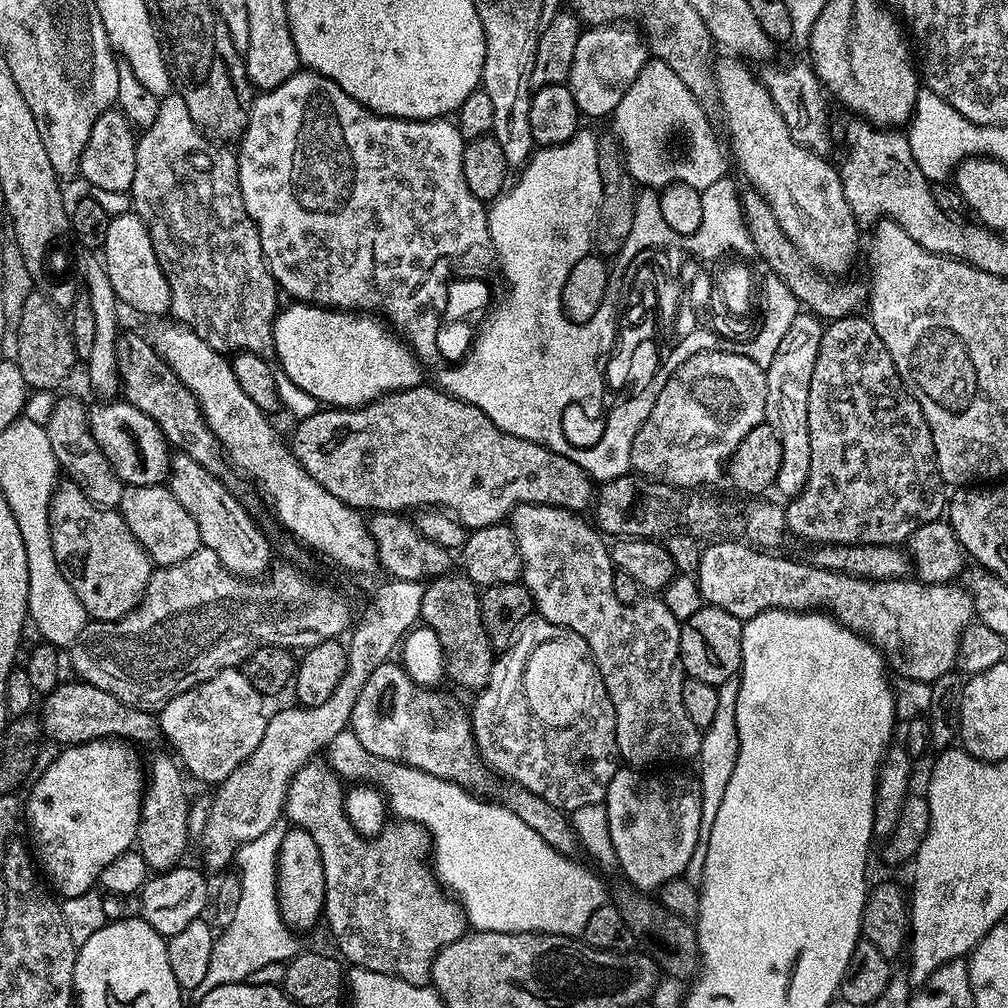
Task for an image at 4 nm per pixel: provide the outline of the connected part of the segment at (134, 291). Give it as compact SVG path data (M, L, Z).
M135 211L113 216L110 219L110 230L106 230L106 242L102 249L104 273L114 286L114 294L121 305L141 312L144 318L164 318L172 311L172 291L162 266L154 254L154 242L150 242L148 228Z

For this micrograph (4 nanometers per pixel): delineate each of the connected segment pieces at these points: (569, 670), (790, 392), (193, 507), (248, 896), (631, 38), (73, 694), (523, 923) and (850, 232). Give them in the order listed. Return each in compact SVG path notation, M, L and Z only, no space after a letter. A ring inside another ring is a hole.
M536 614L524 621L519 633L510 647L503 649L493 659L490 670L490 682L486 687L475 693L476 701L470 707L472 717L472 733L476 739L476 745L480 751L480 759L493 773L496 772L506 779L512 780L513 785L530 790L530 794L538 794L546 802L553 804L555 808L562 808L571 814L582 806L591 804L603 804L606 798L606 790L610 786L610 778L614 778L616 769L621 767L620 751L618 750L618 738L616 737L616 715L614 714L614 702L610 702L610 694L606 690L606 682L602 682L600 667L592 656L588 643L574 630L558 626L550 622L546 617Z
M801 312L794 318L793 327L782 342L773 362L766 368L768 415L782 442L782 466L775 487L784 498L797 496L806 486L811 468L810 434L808 433L808 403L810 402L810 378L813 377L819 355L823 323L813 313Z
M176 454L171 457L166 484L172 489L174 498L190 510L194 522L198 522L201 545L214 550L226 570L235 576L260 578L273 567L272 548L263 530L252 521L253 513L240 503L239 496L231 487L224 485L227 483L221 477L203 468L194 458Z
M279 823L270 826L266 834L258 834L248 844L236 851L235 867L240 867L240 897L238 910L234 910L234 922L216 936L216 945L210 954L210 967L202 978L201 993L227 984L242 984L254 970L267 964L287 962L297 955L297 933L282 918L276 893L276 859L280 853L282 828Z
M602 24L581 31L578 46L574 50L574 66L570 66L566 81L581 113L585 117L611 117L618 102L622 102L622 94L630 90L634 78L638 78L649 59L650 49L645 37L635 27Z
M62 682L55 690L43 697L42 732L49 741L60 746L75 746L91 740L119 738L140 745L152 744L156 739L158 741L161 739L160 722L153 713L138 710L114 698L114 694L106 694L106 690L98 690L98 686L93 684L75 683Z
M351 730L338 734L338 738L328 744L326 760L332 771L345 781L378 786L385 797L392 799L392 808L400 820L411 820L424 827L434 845L434 875L464 909L469 929L477 932L545 932L576 938L583 933L586 922L590 922L590 914L606 903L603 882L592 872L568 872L573 861L546 846L546 842L542 842L542 838L538 838L538 834L534 834L518 814L508 809L507 803L491 804L488 800L479 800L476 797L479 795L452 780L426 774L414 766L378 758L358 742Z
M740 58L715 61L716 85L720 95L720 112L732 135L734 158L740 162L744 176L774 210L780 229L798 246L798 250L821 272L840 278L856 260L856 243L861 225L850 210L842 190L835 163L820 157L819 151L799 144L786 126L786 118L774 106L768 87L743 64ZM736 151L736 156L735 152Z

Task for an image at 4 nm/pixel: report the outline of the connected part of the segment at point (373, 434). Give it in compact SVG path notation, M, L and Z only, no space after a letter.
M421 386L418 388L407 388L401 392L389 392L388 395L380 397L378 400L371 400L369 404L363 404L360 408L334 408L331 406L325 407L323 410L319 410L314 413L313 416L310 416L305 419L301 419L296 425L296 433L293 434L292 438L290 437L290 447L293 454L296 456L298 462L303 466L308 474L314 479L317 480L318 485L325 487L330 494L334 494L334 497L341 499L342 502L349 504L352 508L359 508L361 510L367 510L369 513L375 514L378 512L398 512L401 514L407 513L409 510L407 508L416 508L415 510L443 510L453 516L455 516L456 521L460 524L463 524L465 529L475 530L478 528L485 528L491 524L499 524L501 522L507 521L511 517L512 512L520 504L549 504L555 508L568 508L574 513L580 514L585 510L583 508L591 509L594 504L594 481L587 472L584 471L582 466L578 466L578 462L574 462L570 458L566 458L562 454L558 454L554 450L549 448L543 448L540 444L535 444L529 440L523 440L518 438L514 434L506 434L498 426L494 426L494 422L490 422L490 418L482 410L478 410L478 406L473 404L467 404L465 400L459 400L456 396L449 396L447 392L441 390L439 387L431 386L432 388L427 388L427 386Z

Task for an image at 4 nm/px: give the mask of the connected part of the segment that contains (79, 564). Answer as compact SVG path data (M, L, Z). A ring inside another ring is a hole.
M64 478L57 483L56 493L52 496L50 524L54 558L60 563L65 578L70 586L74 586L74 594L78 594L82 606L92 620L121 620L140 605L140 598L144 595L144 587L148 585L154 565L138 538L130 534L130 526L126 526L119 511L90 502L90 498L86 498L84 491L73 480Z

